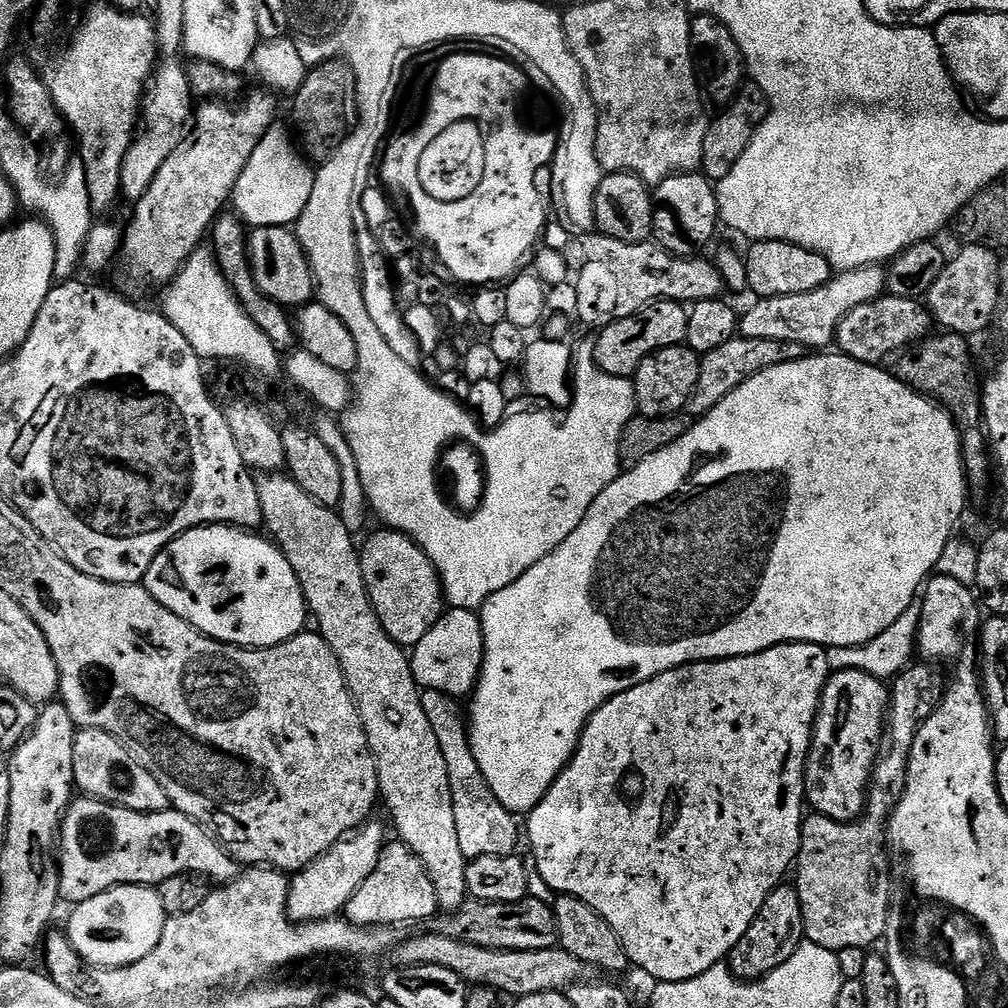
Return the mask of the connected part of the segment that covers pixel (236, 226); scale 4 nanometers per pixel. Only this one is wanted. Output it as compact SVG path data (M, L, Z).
M221 215L210 229L210 247L216 257L216 264L232 288L232 293L240 300L240 305L244 307L248 317L258 326L258 330L262 330L262 334L266 334L266 338L270 338L270 342L274 342L277 350L284 350L288 347L291 349L293 347L291 344L295 345L298 337L293 321L290 319L289 309L269 300L255 284L248 259L245 225L235 215Z

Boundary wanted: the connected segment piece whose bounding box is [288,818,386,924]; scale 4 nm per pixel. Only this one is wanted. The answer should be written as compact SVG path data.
M372 818L333 846L325 856L320 856L310 866L295 873L288 886L288 917L297 924L339 917L350 898L354 898L358 886L362 886L362 882L366 882L366 878L370 878L374 872L374 866L384 852L385 843L383 826L376 818Z

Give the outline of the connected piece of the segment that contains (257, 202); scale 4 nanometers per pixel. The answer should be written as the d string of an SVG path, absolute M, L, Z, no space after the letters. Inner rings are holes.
M280 127L266 130L232 192L230 204L236 207L235 215L253 229L295 225L314 191L316 173L313 165L305 159L297 145L296 148L292 145L290 132L288 137L287 130Z

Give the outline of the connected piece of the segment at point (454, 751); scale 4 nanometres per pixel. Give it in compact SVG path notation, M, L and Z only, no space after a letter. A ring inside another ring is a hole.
M421 691L420 701L422 710L426 710L426 718L430 721L430 727L434 730L434 735L438 738L438 746L442 746L442 758L446 760L446 770L450 776L450 798L454 806L454 823L458 830L458 846L462 846L462 854L465 860L477 860L487 856L510 856L517 851L516 843L521 843L522 832L516 829L517 817L508 812L494 798L494 790L486 782L482 770L472 753L472 747L468 741L468 725L466 723L465 713L460 712L461 701L454 696L447 696L441 692Z

